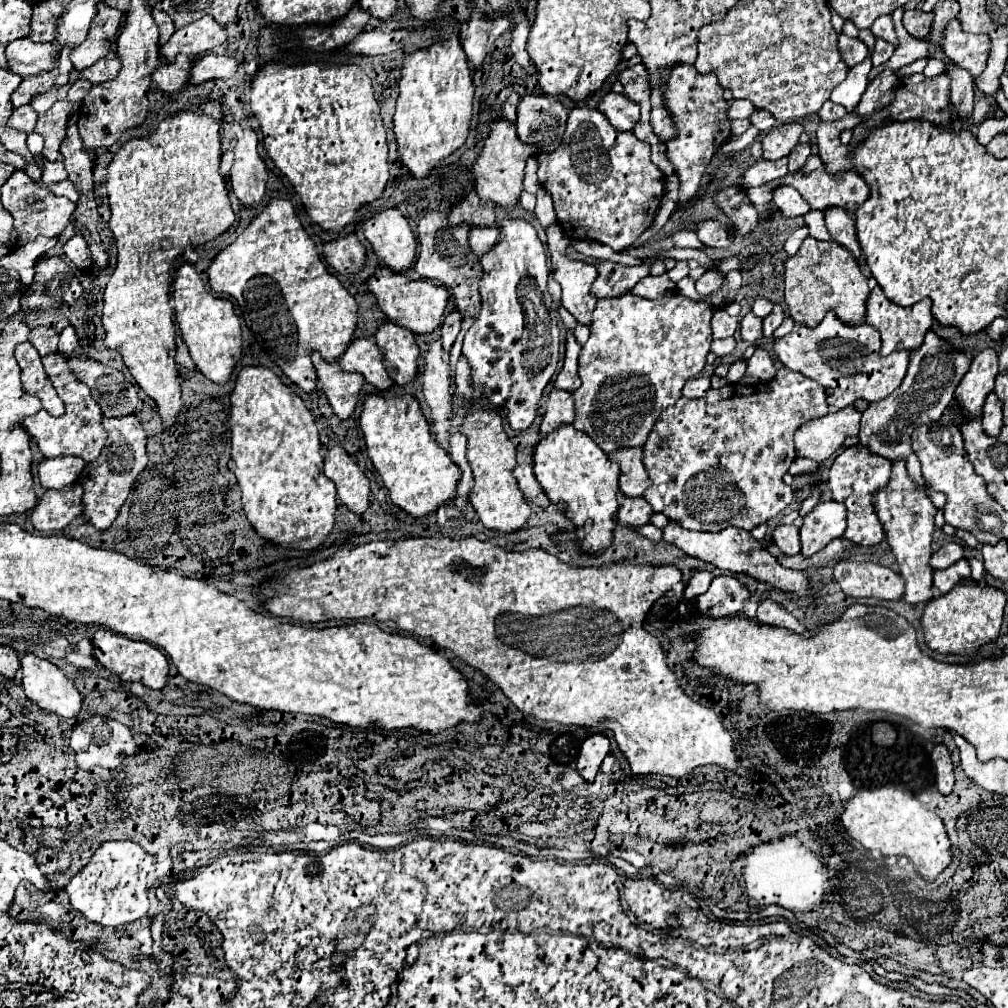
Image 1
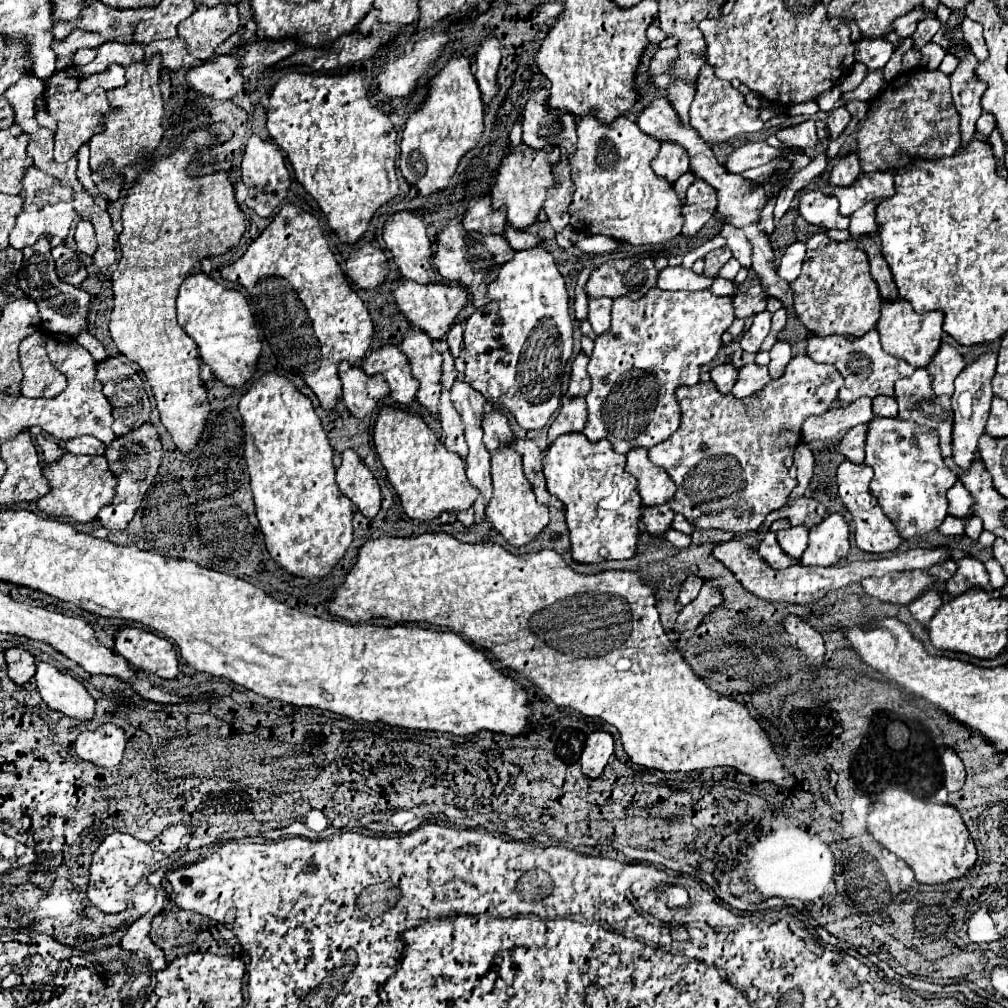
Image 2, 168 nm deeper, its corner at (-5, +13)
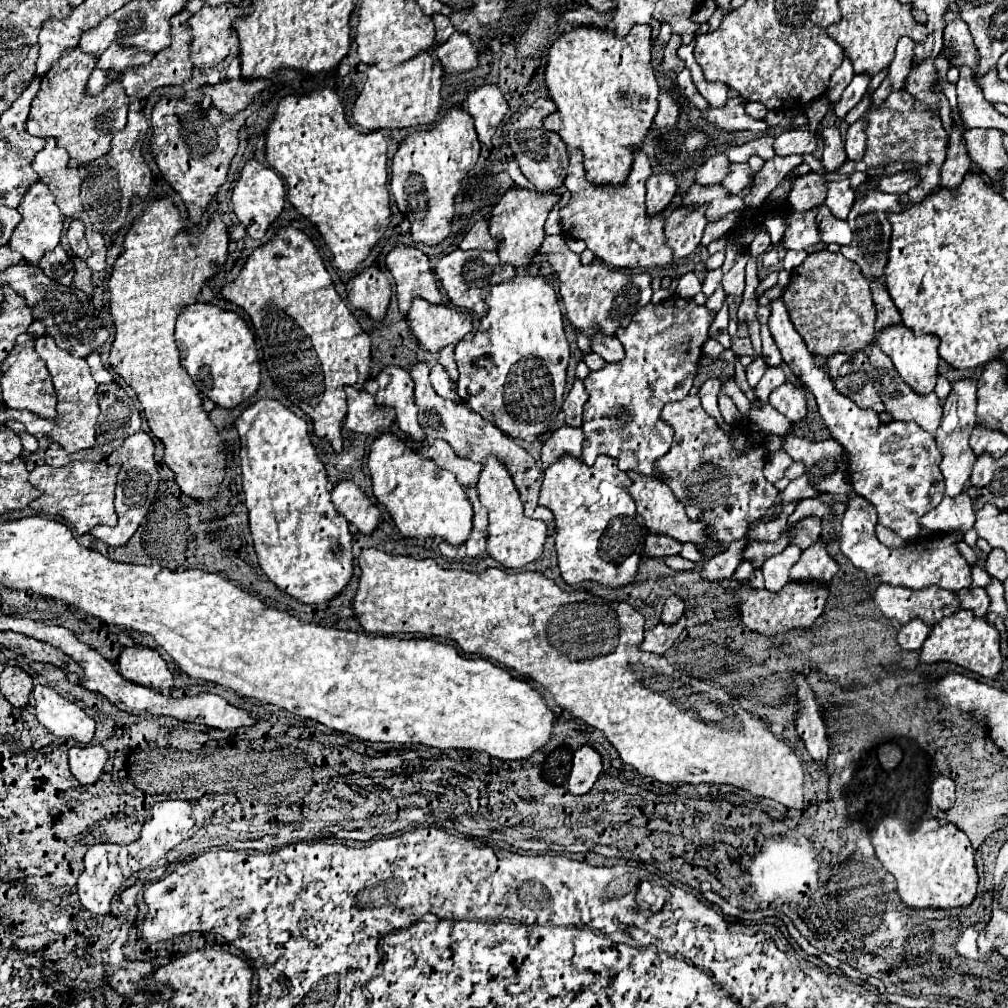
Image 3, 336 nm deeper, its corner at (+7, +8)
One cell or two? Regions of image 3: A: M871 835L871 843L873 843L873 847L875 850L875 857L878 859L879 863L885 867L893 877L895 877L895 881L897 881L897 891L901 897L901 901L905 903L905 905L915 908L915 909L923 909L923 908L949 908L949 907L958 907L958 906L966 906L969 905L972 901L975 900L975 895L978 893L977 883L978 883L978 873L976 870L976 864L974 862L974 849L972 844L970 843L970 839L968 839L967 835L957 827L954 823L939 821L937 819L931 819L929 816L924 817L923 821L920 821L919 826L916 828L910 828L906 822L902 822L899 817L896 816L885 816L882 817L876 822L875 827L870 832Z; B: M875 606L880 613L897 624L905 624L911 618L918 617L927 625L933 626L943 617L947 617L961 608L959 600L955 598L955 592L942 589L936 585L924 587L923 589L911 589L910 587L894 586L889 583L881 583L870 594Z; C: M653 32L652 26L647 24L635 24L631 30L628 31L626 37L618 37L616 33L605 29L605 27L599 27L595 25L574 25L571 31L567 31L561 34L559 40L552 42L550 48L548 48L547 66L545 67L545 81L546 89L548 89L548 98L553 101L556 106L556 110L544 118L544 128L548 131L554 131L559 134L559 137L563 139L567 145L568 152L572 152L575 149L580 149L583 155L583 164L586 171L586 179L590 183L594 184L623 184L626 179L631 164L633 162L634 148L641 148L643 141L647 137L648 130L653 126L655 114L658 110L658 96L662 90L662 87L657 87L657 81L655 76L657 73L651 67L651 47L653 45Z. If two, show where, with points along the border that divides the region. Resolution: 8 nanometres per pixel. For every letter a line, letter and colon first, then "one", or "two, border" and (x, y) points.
A: one
B: one
C: one

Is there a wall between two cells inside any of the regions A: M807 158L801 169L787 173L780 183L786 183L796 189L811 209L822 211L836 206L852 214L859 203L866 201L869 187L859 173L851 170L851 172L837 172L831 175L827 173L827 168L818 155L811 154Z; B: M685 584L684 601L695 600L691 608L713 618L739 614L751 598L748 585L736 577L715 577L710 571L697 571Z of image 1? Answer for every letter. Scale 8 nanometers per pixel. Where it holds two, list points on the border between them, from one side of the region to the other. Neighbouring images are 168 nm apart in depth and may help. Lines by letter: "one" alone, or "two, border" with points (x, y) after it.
A: one
B: two, border (714, 576), (708, 588), (694, 599)

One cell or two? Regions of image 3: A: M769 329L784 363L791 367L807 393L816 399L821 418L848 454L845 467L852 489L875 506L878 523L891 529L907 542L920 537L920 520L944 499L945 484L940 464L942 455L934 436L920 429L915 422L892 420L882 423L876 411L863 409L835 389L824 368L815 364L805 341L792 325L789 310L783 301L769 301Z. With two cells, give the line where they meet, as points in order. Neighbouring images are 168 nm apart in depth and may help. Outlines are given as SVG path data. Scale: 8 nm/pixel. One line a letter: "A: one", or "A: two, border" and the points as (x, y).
A: one

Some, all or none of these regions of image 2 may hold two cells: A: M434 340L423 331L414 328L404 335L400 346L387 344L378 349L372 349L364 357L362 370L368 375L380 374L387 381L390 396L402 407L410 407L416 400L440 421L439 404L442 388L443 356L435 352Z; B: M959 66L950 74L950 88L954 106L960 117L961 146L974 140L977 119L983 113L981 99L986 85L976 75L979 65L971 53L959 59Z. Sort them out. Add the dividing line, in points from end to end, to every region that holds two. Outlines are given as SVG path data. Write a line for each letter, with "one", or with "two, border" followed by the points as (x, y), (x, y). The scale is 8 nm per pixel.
A: two, border (397, 347), (406, 357), (411, 368), (411, 374), (419, 383), (416, 393), (417, 399)
B: one

